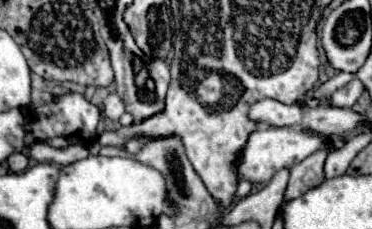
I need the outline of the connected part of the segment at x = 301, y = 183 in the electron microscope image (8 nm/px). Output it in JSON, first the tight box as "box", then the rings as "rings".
{"box":[285,149,329,201],"rings":[[[329,149],[315,151],[307,159],[303,159],[301,163],[297,163],[295,167],[289,169],[291,177],[289,177],[289,183],[285,189],[285,201],[301,197],[309,189],[313,189],[313,187],[321,185],[321,181],[325,181],[323,163],[325,163],[327,155],[329,155]]]}

